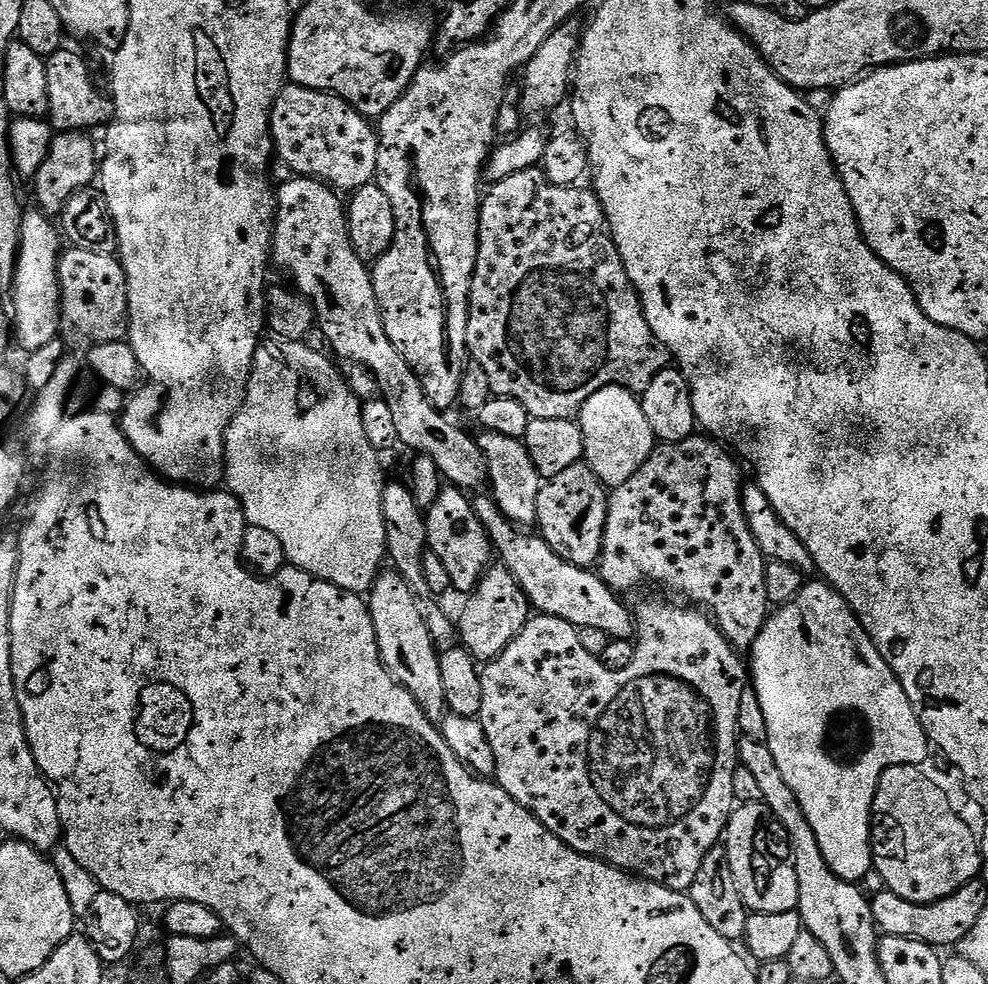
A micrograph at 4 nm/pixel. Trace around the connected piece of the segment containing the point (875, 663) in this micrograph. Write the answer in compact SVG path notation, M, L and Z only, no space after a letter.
M827 582L820 584L805 583L804 589L791 600L789 604L781 604L764 621L764 628L758 634L750 649L750 684L758 694L758 702L762 702L762 714L766 714L766 741L770 754L774 754L774 762L778 762L778 770L782 770L782 778L790 785L790 790L798 798L806 818L810 822L810 830L814 830L814 838L818 838L818 846L822 850L822 858L838 874L838 878L860 882L867 872L873 871L872 866L872 799L876 796L876 788L880 785L882 774L888 768L899 764L923 764L929 759L930 741L910 698L906 698L906 690L898 682L894 670L882 658L876 644L866 630L860 625L860 619L852 613L852 607L844 600L844 597Z

